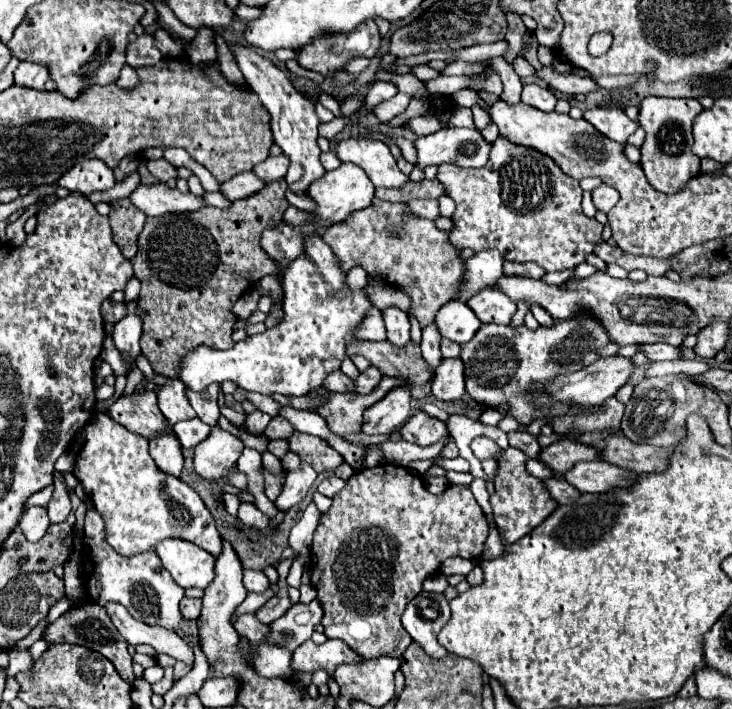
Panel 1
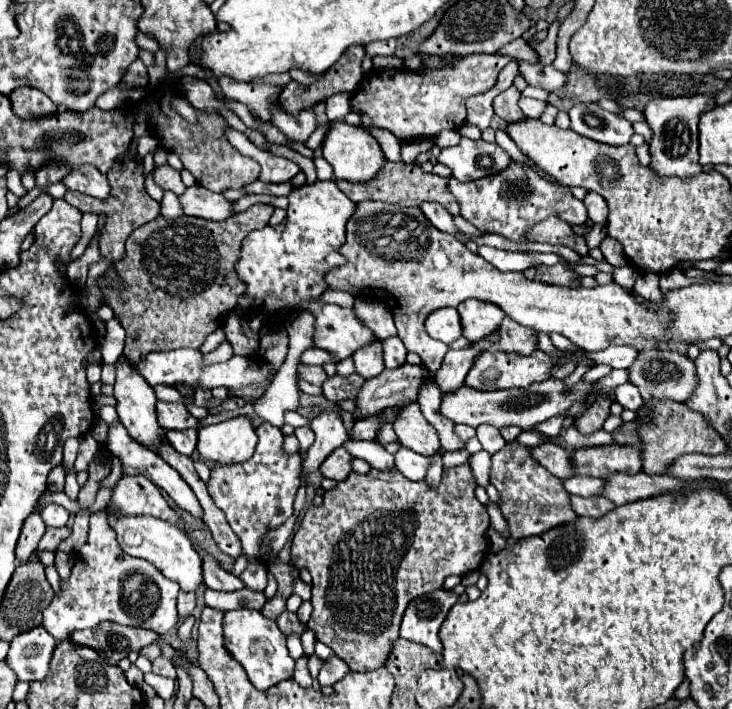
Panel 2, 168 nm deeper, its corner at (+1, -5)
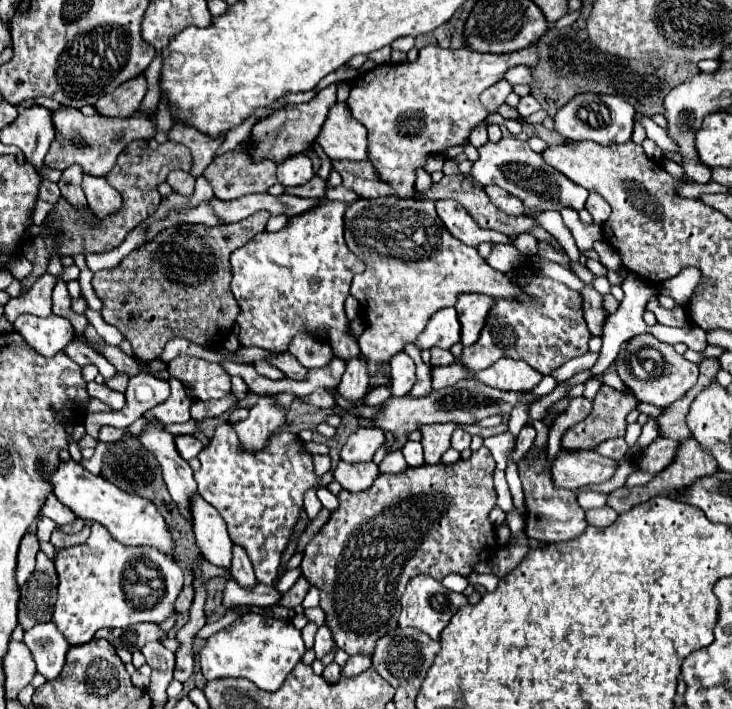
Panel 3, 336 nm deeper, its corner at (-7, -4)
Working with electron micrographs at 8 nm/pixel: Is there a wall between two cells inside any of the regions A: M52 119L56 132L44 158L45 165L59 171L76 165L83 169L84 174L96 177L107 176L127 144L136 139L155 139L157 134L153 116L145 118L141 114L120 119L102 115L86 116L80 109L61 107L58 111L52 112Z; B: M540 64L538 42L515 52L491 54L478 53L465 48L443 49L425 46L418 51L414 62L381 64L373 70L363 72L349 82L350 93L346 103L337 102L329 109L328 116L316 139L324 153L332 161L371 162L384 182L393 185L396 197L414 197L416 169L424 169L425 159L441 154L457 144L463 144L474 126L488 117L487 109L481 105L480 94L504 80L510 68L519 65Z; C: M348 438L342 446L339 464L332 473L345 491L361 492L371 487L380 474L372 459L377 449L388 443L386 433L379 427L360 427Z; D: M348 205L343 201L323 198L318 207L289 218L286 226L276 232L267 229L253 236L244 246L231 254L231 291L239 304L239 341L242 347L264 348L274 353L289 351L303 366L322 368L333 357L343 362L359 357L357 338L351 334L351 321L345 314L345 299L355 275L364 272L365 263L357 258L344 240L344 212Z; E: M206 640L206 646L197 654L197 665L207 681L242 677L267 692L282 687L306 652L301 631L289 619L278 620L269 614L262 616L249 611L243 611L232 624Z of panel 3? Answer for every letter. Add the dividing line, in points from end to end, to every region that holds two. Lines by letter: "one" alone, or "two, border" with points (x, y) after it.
A: one
B: two, border (346, 102), (350, 113), (366, 128), (369, 160)
C: two, border (340, 460), (348, 462), (371, 461)
D: two, border (288, 350), (291, 340), (299, 332), (306, 332), (322, 339), (334, 356)
E: one

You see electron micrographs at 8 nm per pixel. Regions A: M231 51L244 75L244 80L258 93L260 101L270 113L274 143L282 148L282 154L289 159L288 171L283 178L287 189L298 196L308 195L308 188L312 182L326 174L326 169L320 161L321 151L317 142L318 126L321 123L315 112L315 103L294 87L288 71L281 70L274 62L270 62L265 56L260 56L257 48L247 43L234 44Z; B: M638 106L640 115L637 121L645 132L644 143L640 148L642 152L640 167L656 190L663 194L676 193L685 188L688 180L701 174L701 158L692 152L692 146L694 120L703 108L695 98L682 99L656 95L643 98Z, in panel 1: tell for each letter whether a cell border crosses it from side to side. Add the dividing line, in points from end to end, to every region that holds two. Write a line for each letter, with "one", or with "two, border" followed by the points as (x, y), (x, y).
A: one
B: one

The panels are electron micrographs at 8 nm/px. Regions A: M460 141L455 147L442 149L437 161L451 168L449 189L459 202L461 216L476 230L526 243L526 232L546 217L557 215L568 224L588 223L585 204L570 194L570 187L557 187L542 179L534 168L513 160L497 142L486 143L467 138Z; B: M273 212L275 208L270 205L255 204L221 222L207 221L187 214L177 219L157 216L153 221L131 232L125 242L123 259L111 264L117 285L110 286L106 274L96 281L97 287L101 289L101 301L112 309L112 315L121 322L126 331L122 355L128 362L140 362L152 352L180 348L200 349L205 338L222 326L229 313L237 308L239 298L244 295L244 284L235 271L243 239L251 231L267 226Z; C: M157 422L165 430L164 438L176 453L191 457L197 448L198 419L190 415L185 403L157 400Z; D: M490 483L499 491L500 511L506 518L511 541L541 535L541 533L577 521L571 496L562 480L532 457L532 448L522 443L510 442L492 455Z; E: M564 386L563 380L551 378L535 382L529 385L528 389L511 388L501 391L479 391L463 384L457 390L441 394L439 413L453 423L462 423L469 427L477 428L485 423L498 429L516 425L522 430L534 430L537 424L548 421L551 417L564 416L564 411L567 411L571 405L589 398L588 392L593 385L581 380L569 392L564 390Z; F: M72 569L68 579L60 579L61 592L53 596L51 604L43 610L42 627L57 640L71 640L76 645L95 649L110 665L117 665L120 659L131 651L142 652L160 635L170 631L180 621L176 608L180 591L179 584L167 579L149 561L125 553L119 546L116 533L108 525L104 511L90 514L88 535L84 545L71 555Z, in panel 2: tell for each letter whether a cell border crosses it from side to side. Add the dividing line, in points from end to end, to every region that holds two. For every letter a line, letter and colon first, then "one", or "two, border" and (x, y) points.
A: two, border (514, 160), (500, 172), (478, 179), (459, 181), (452, 176)
B: one
C: two, border (197, 428), (169, 429), (166, 432)
D: one
E: one
F: two, border (159, 636), (152, 629), (102, 621), (91, 628), (74, 631), (70, 639)

